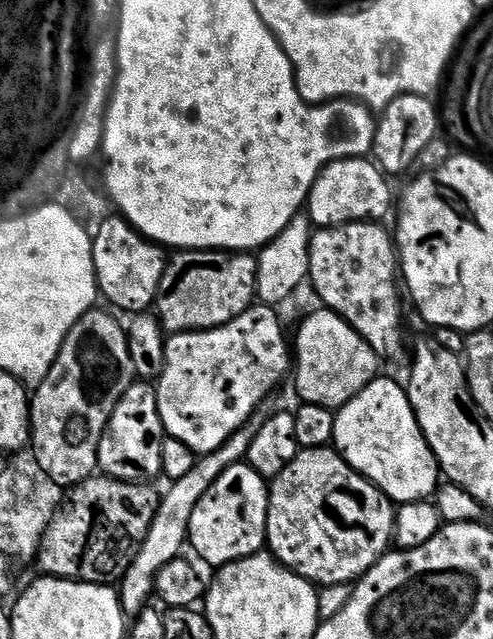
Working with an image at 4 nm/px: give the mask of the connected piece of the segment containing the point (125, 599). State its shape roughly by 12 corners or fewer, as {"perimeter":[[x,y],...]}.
{"perimeter":[[270,408],[256,409],[217,451],[160,496],[149,535],[117,589],[124,614],[155,593],[161,567],[188,544],[201,495],[246,458]]}

